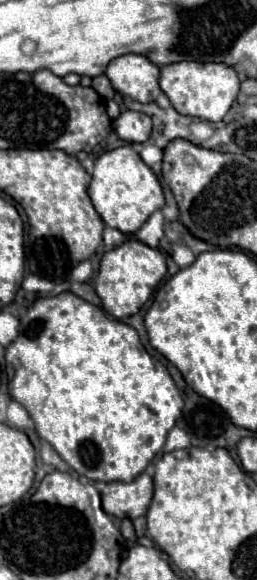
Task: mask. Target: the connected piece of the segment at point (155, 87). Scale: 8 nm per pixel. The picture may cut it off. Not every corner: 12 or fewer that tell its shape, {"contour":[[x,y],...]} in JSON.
{"contour":[[123,54],[105,74],[117,92],[141,104],[161,94],[159,66]]}

